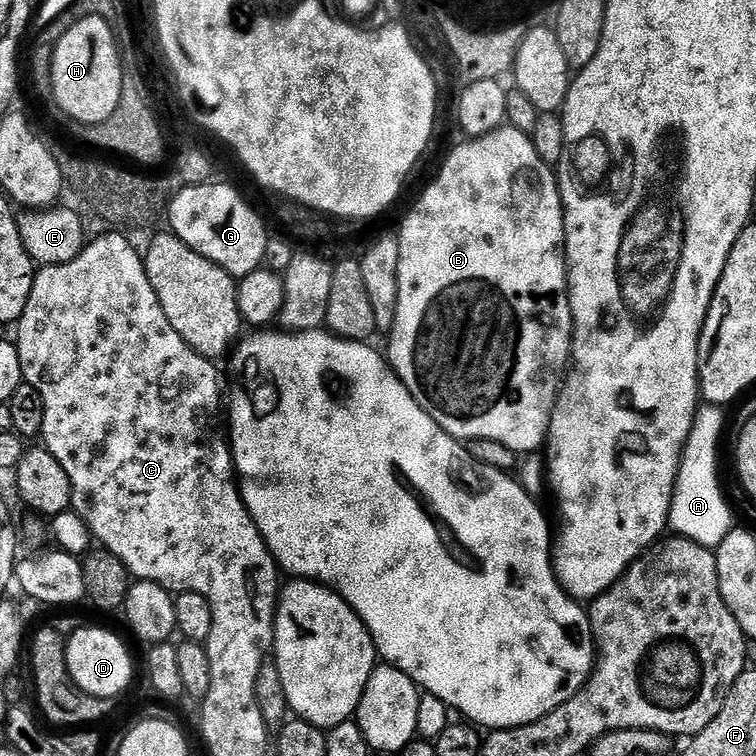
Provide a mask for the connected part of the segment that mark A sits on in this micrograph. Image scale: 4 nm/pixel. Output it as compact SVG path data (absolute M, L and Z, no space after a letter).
M704 406L697 411L688 440L684 443L676 486L672 490L672 505L668 510L668 528L675 535L713 550L734 527L732 512L720 489L720 476L716 473L716 451L720 448L720 435L724 432L724 412L725 409L720 406Z

